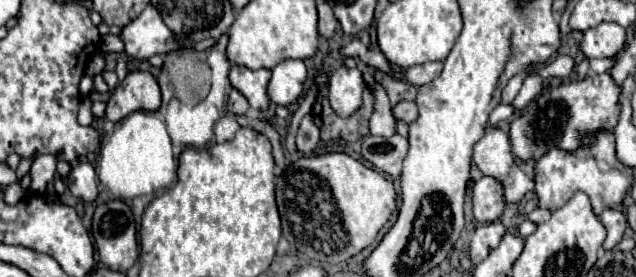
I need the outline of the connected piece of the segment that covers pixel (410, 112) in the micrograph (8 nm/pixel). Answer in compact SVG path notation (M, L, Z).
M399 102L399 104L393 108L393 114L395 114L399 120L411 124L411 122L417 118L417 106L415 106L413 102Z

